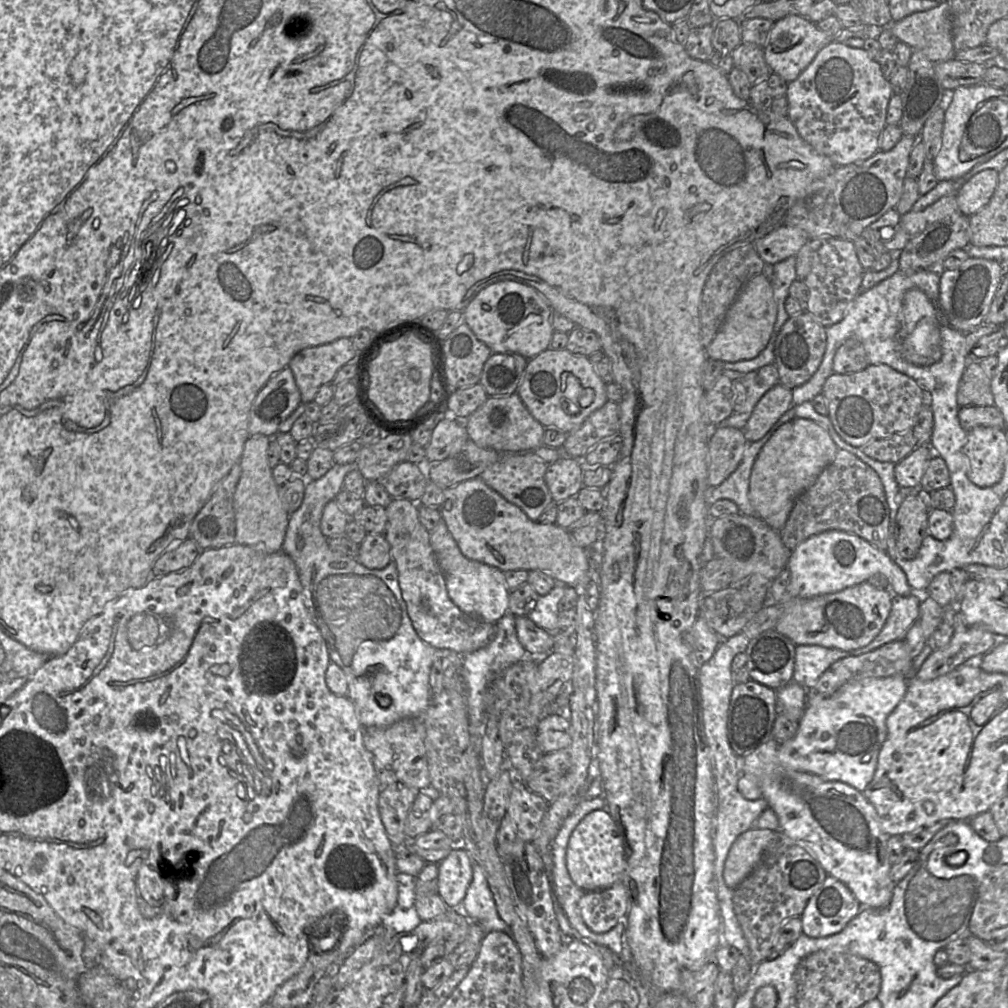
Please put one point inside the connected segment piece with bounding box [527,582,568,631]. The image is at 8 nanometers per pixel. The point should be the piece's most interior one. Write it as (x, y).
(544, 614)

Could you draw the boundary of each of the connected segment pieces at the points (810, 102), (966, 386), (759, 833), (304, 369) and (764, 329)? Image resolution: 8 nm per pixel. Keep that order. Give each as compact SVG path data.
M833 41L816 54L794 81L787 84L788 118L802 139L817 153L830 159L836 167L850 165L867 160L880 150L880 136L886 126L888 104L893 94L879 63L866 50Z
M968 363L957 391L958 405L960 407L993 406L991 380L980 366L980 363Z
M750 828L735 839L723 870L723 879L729 888L735 889L751 873L775 834L771 829Z
M340 337L331 342L304 348L290 360L288 367L293 372L296 384L301 394L301 403L313 402L321 386L330 384L336 373L344 365L359 357L350 337Z
M763 273L752 277L729 307L719 330L709 346L708 358L716 361L739 362L758 356L767 346L777 318L773 287Z

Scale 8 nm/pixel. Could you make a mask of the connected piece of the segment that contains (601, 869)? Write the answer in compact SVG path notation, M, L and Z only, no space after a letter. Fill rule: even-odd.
M606 808L589 812L573 830L566 850L566 867L571 880L584 891L606 888L621 881L627 864L620 829Z

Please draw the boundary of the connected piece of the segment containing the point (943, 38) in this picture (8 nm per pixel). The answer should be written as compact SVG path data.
M948 1L940 2L933 9L913 13L887 27L899 42L921 52L934 64L953 57L955 53Z

